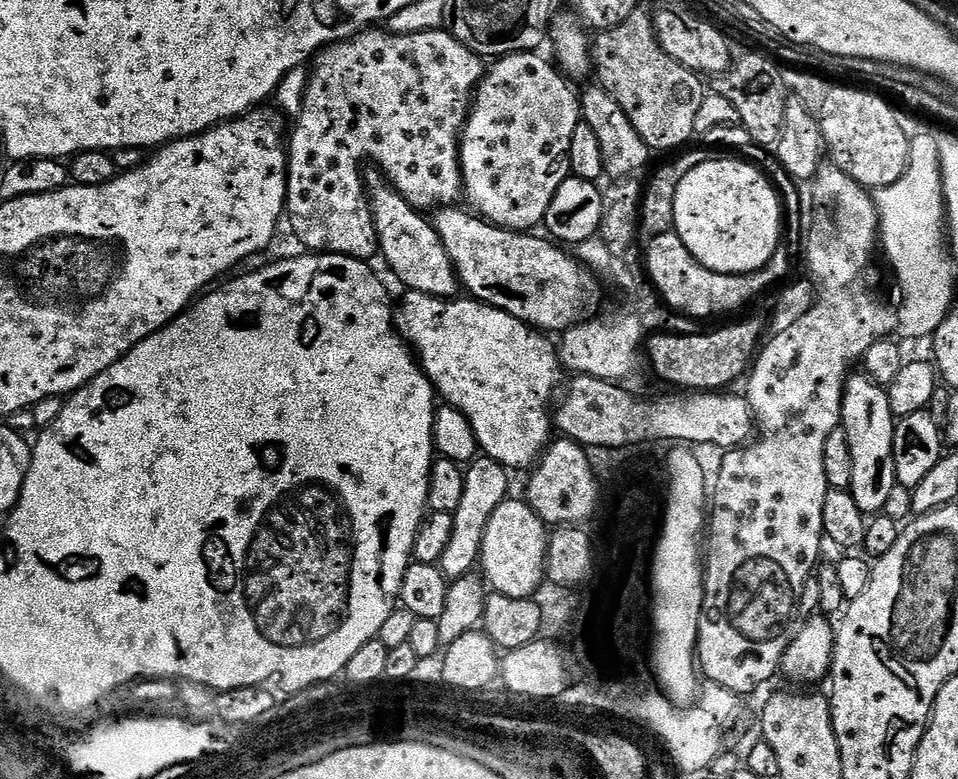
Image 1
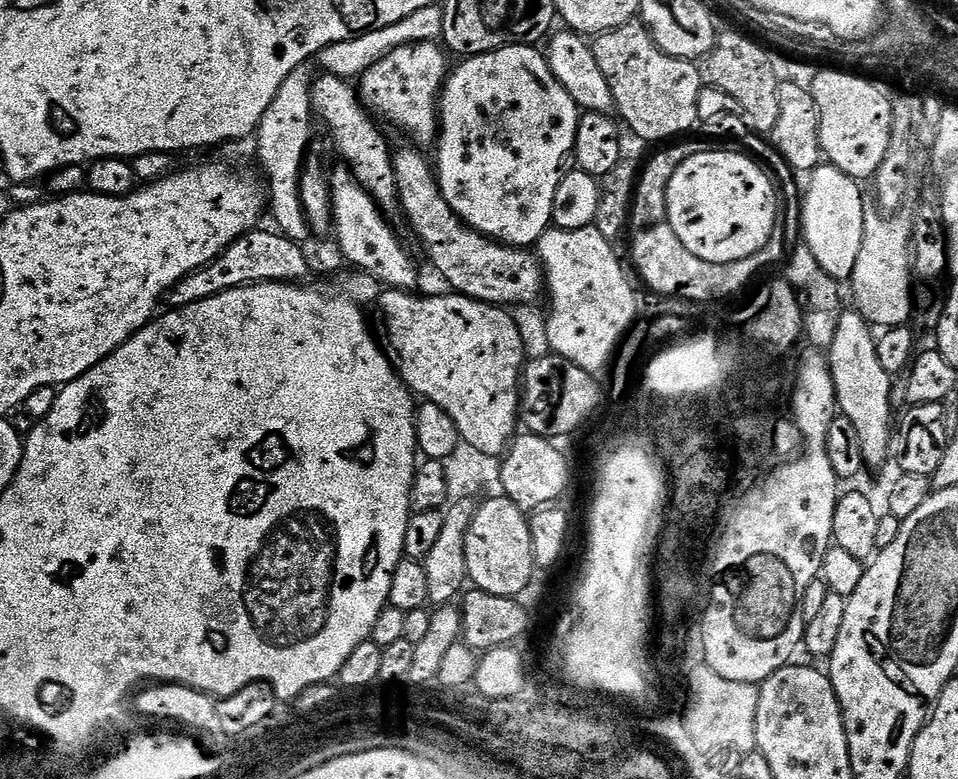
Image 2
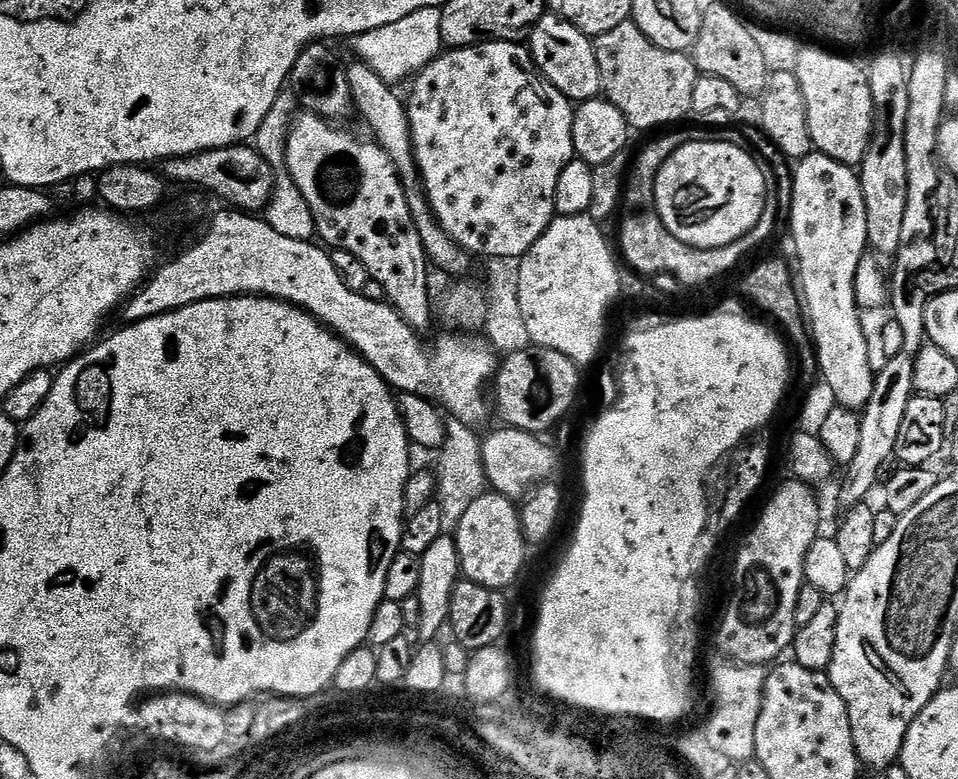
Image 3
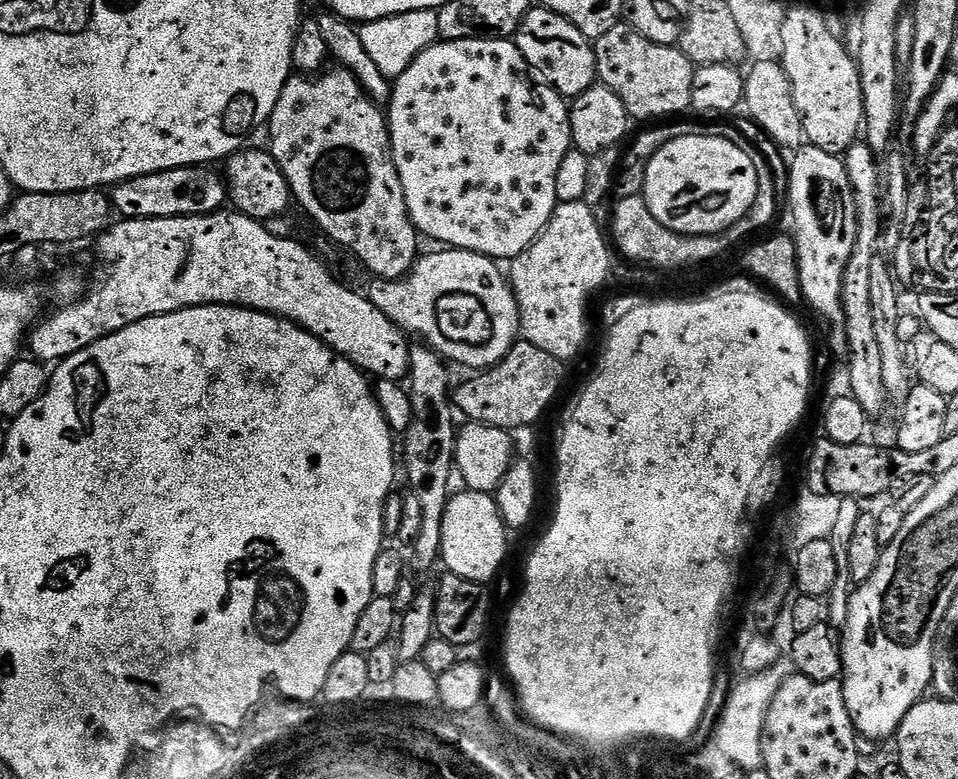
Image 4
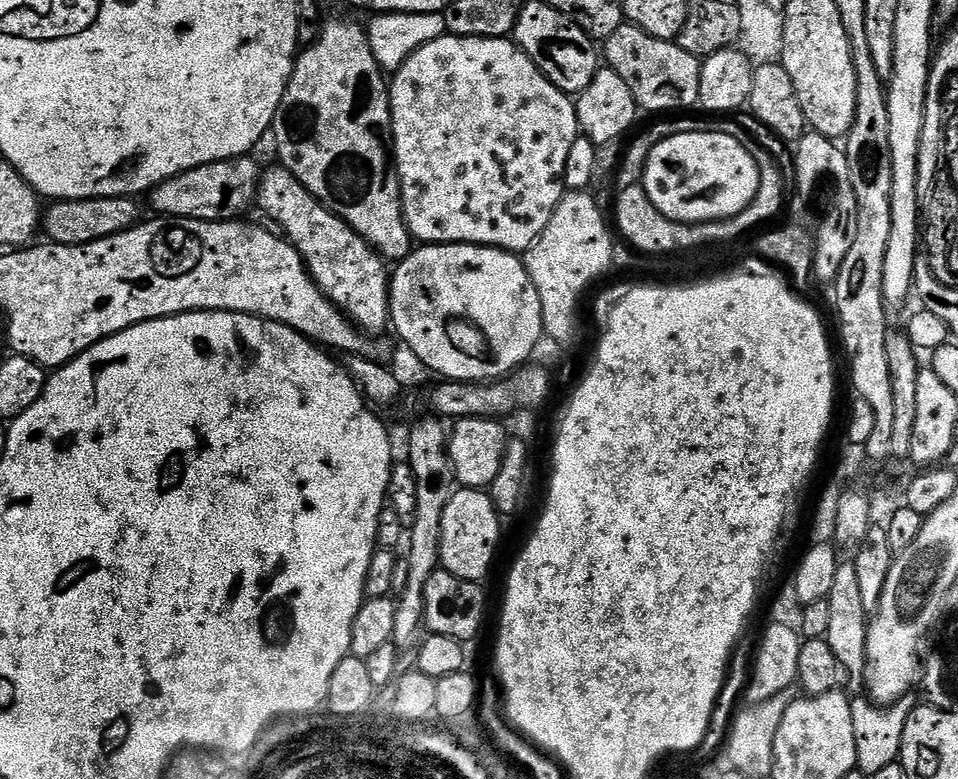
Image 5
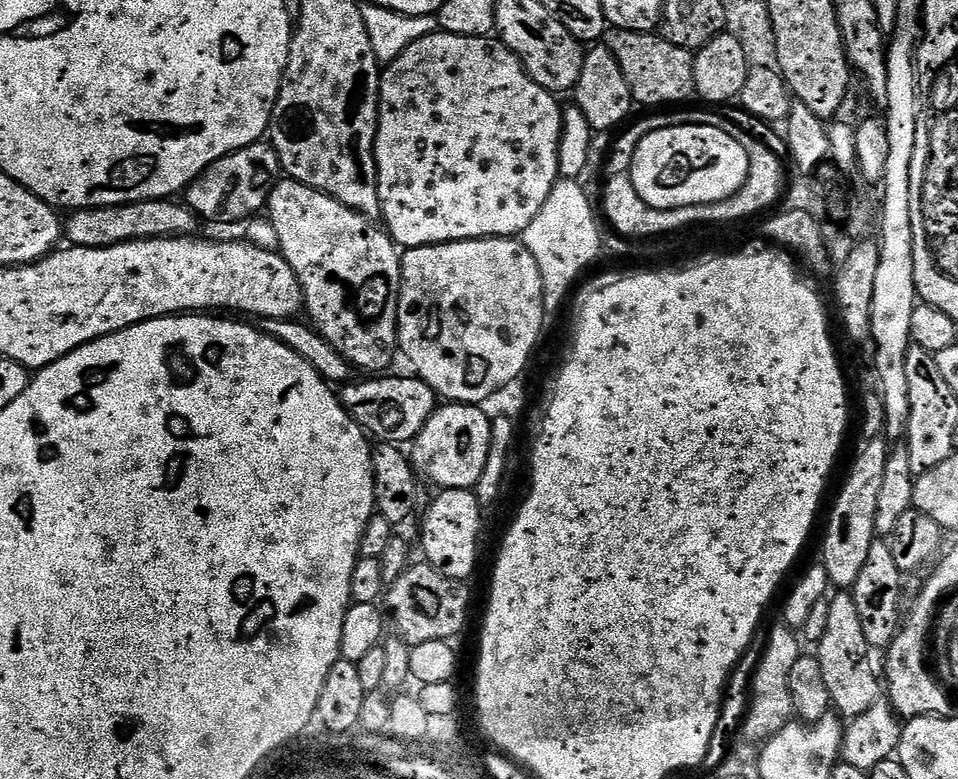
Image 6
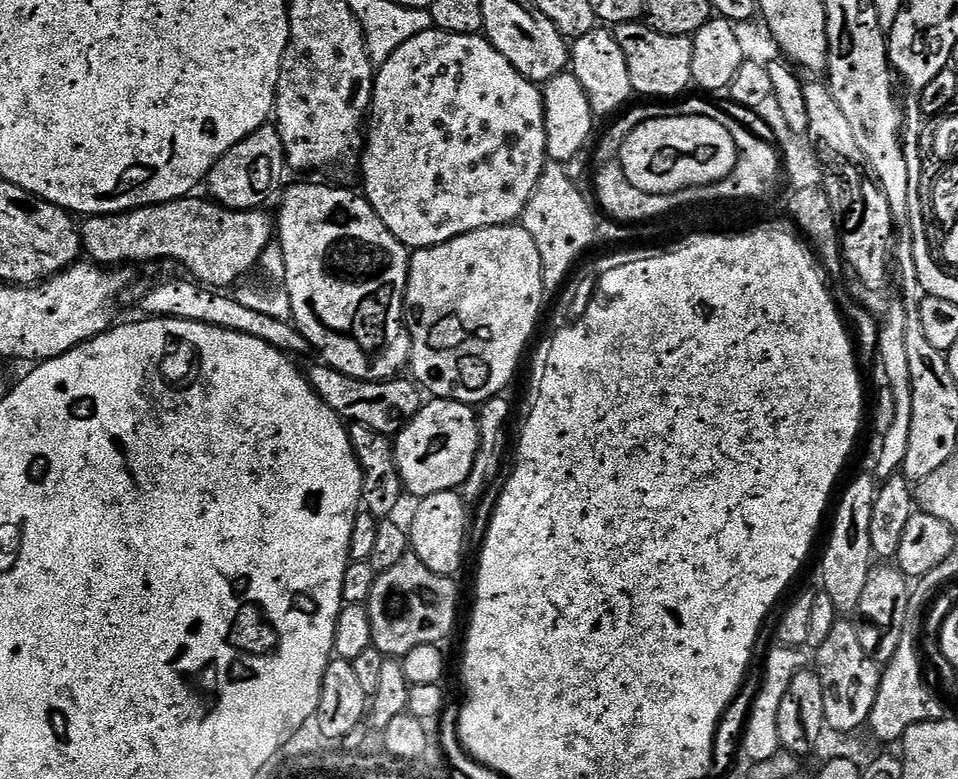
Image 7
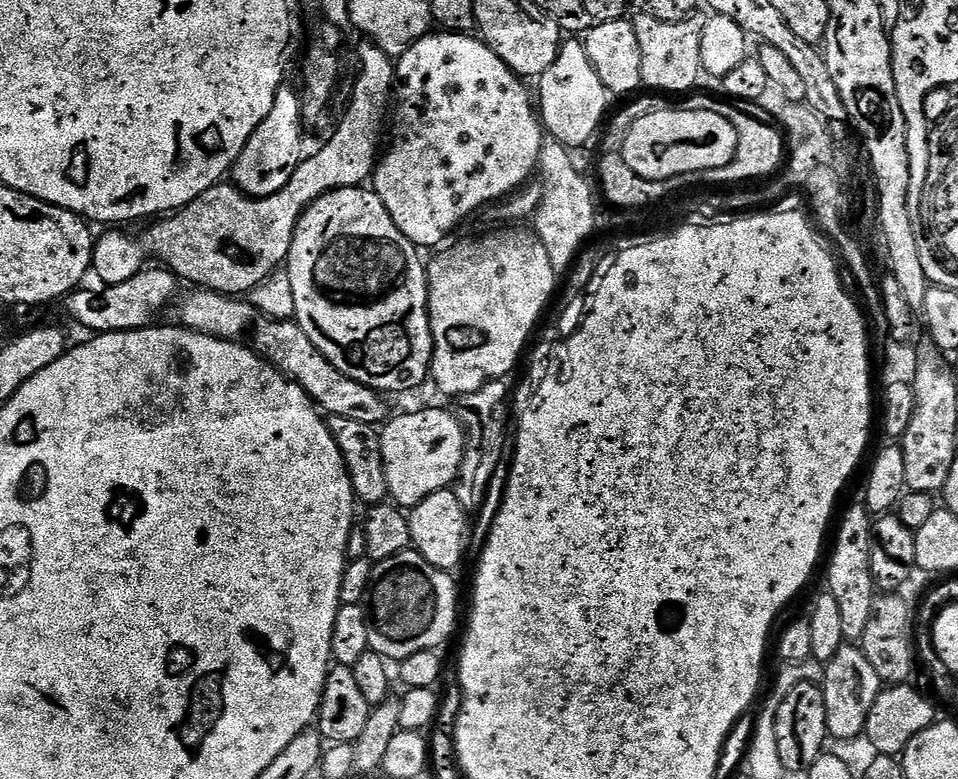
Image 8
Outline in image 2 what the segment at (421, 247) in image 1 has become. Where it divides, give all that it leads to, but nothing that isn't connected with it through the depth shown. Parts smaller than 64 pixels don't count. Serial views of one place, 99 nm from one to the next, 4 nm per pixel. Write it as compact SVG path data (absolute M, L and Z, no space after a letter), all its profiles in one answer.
M329 72L317 75L312 81L312 115L328 127L336 148L345 156L347 167L352 169L356 182L365 188L380 207L381 213L397 211L398 182L392 165L393 153L388 152L388 140L380 133L377 121L364 108L357 91L347 79Z

